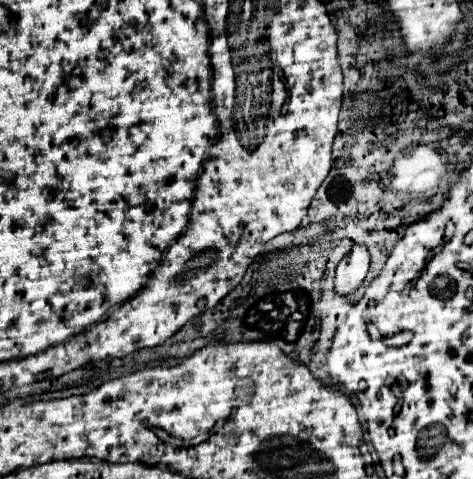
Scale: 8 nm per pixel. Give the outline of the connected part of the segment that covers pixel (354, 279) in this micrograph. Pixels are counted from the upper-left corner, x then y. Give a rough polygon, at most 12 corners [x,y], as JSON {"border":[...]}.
{"border":[[354,246],[336,268],[336,292],[352,294],[366,278],[370,254]]}

